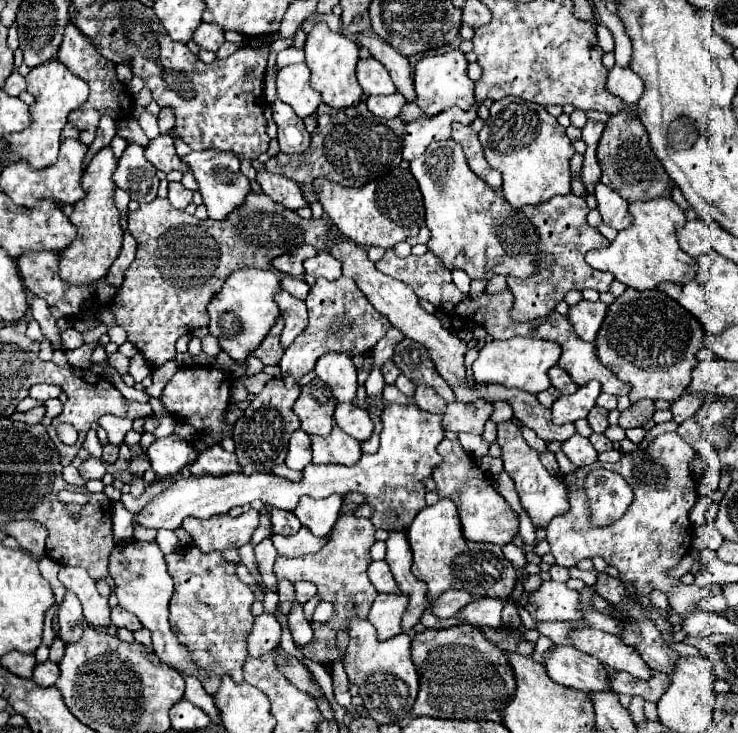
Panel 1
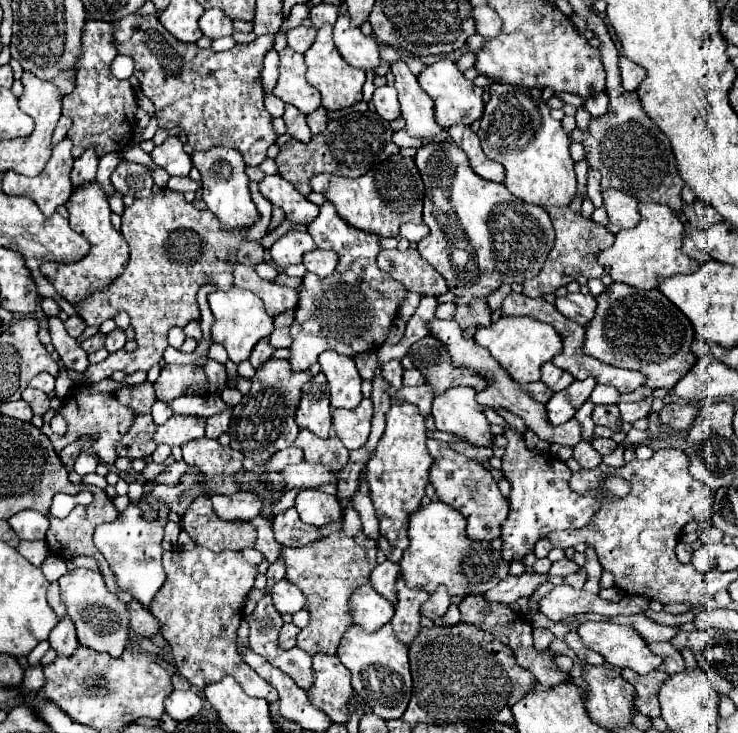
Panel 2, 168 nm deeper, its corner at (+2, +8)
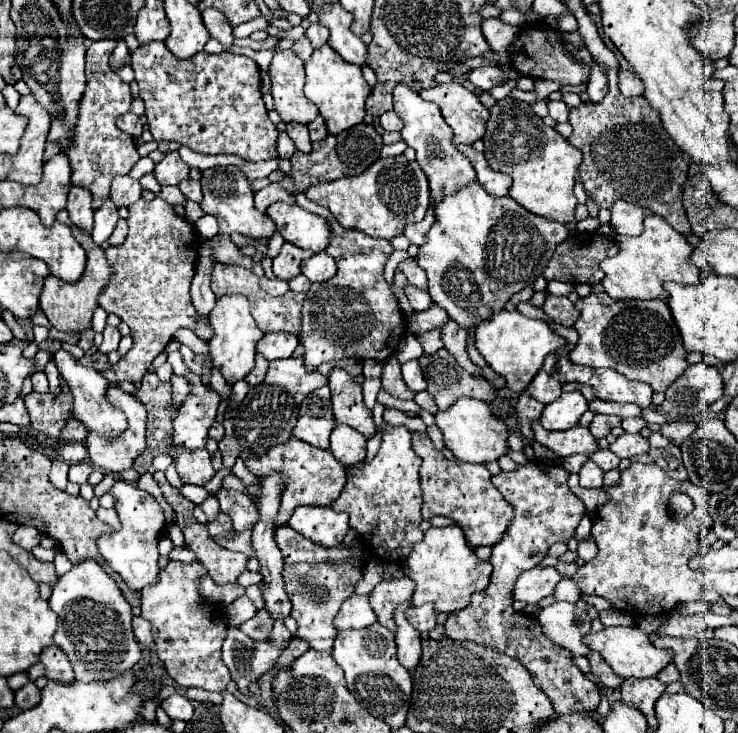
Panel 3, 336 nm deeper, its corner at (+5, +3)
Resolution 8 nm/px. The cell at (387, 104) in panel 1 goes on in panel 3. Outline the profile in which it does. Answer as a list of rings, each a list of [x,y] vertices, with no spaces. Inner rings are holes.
[[[386,111],[380,115],[380,127],[384,131],[402,131],[404,121],[394,111]]]

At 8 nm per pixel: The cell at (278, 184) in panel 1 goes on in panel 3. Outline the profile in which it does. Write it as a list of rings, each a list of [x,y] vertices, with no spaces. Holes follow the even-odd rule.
[[[274,203],[268,207],[266,215],[276,223],[278,233],[300,249],[320,253],[330,243],[332,235],[328,223],[322,217],[308,213],[298,205]]]

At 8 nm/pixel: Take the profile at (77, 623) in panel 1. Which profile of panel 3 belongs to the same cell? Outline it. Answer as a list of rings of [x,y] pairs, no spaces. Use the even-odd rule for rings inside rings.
[[[56,645],[48,647],[42,655],[40,661],[46,669],[46,679],[56,681],[56,683],[72,683],[74,681],[74,671],[70,671],[70,663],[66,659],[66,655],[62,655],[62,651],[58,651]]]

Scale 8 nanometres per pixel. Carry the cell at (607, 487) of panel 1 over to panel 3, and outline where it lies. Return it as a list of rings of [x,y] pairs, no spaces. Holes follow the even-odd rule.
[[[532,463],[518,467],[512,473],[500,473],[492,479],[494,487],[514,507],[514,519],[502,541],[492,549],[490,563],[494,571],[488,589],[474,593],[470,605],[458,613],[450,613],[444,623],[446,635],[454,641],[474,641],[518,659],[532,675],[538,689],[546,693],[558,715],[594,711],[600,703],[600,691],[574,665],[574,655],[570,651],[566,653],[564,647],[556,645],[544,635],[536,617],[514,611],[512,591],[518,575],[540,565],[556,541],[568,541],[574,537],[576,527],[586,513],[584,503],[570,491],[568,477],[570,473],[562,465]]]

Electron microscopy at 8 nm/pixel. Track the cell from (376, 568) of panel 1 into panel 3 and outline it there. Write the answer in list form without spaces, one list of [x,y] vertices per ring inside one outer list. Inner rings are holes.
[[[402,577],[402,579],[382,581],[368,595],[372,609],[378,615],[378,621],[384,627],[388,627],[392,633],[396,631],[396,625],[394,625],[394,609],[400,603],[410,601],[412,599],[412,593],[414,593],[414,581],[408,579],[408,577]]]

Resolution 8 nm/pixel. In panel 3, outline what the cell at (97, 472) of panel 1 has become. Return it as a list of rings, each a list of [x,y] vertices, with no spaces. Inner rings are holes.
[[[82,461],[82,463],[72,463],[72,465],[70,465],[68,479],[70,479],[72,483],[82,485],[82,483],[86,483],[86,479],[90,477],[92,471],[94,471],[94,465],[90,465],[90,463],[86,463],[86,461]]]

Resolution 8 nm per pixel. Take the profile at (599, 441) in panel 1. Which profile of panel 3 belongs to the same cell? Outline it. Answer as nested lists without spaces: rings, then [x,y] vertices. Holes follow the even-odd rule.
[[[604,449],[604,451],[596,451],[592,457],[590,457],[594,463],[598,463],[602,467],[602,471],[610,471],[610,469],[616,469],[620,459],[610,451],[610,449]]]

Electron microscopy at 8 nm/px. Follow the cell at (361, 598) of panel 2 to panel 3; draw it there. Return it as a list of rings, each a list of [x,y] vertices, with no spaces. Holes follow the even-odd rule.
[[[352,595],[342,603],[342,607],[334,619],[334,627],[338,631],[364,629],[364,627],[372,625],[374,621],[376,621],[376,615],[368,603],[368,597],[366,595],[362,595],[362,597]]]

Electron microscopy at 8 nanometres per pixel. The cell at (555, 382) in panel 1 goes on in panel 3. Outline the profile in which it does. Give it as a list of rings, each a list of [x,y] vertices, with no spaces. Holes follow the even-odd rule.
[[[538,371],[538,375],[532,379],[532,383],[524,389],[524,393],[528,397],[534,397],[536,401],[540,403],[550,403],[554,399],[558,399],[562,395],[562,389],[560,389],[560,381],[552,379],[546,371]]]

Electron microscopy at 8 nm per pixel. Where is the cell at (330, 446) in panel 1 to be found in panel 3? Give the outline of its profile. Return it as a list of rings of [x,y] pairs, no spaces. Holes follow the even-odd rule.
[[[290,437],[282,445],[270,447],[270,451],[264,453],[264,455],[252,455],[250,459],[246,459],[246,469],[254,475],[254,483],[250,487],[246,487],[246,491],[244,491],[250,499],[256,497],[260,479],[264,479],[270,473],[284,475],[286,483],[284,483],[284,491],[280,493],[278,517],[274,519],[276,527],[286,525],[290,515],[294,513],[294,509],[300,507],[300,505],[328,507],[330,503],[334,503],[338,499],[338,495],[342,493],[344,483],[346,483],[346,469],[342,467],[342,463],[338,463],[334,459],[334,455],[330,455],[330,451],[310,447],[308,443],[302,443],[302,441],[294,439],[294,437]]]

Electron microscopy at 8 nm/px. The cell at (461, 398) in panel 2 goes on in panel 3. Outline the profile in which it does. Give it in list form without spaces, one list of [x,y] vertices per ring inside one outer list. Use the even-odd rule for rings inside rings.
[[[458,399],[448,411],[438,411],[436,425],[444,433],[446,447],[460,461],[484,465],[490,461],[498,461],[500,457],[508,455],[508,451],[510,451],[506,423],[494,415],[494,411],[488,403],[482,403],[478,399]]]

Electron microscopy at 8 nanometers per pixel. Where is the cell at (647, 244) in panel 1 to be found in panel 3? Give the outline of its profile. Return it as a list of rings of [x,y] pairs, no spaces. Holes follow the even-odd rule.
[[[648,215],[644,233],[638,237],[618,237],[618,255],[600,263],[606,277],[602,279],[604,291],[614,299],[664,299],[662,285],[674,281],[680,285],[698,285],[702,281],[700,267],[690,261],[692,245],[682,233],[672,229],[662,217]]]

